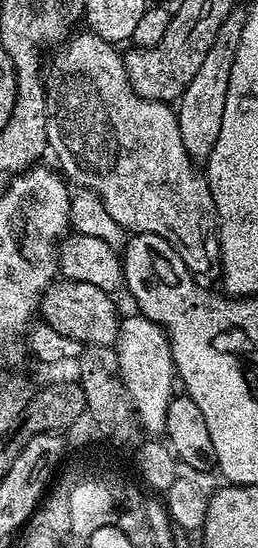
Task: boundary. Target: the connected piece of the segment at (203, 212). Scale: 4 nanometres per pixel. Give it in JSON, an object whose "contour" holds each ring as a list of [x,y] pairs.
{"contour":[[[85,32],[86,34],[75,33],[65,44],[57,47],[54,59],[49,59],[48,65],[44,70],[46,79],[46,99],[48,100],[48,140],[46,141],[49,153],[58,157],[57,165],[60,167],[61,173],[65,175],[71,183],[79,182],[79,187],[92,191],[98,196],[98,199],[104,204],[104,208],[108,208],[108,216],[112,216],[112,220],[116,220],[116,224],[121,226],[123,231],[133,232],[134,234],[155,234],[164,240],[168,240],[168,244],[172,244],[172,248],[176,248],[176,252],[180,256],[180,260],[184,260],[184,264],[190,273],[195,276],[203,276],[210,270],[210,257],[219,253],[217,233],[212,232],[212,211],[214,201],[212,200],[212,192],[210,184],[205,173],[202,174],[197,170],[195,159],[188,156],[188,152],[184,148],[184,144],[180,138],[180,124],[178,123],[178,115],[173,105],[165,102],[153,102],[152,100],[144,100],[144,96],[140,96],[132,88],[132,84],[128,80],[128,72],[126,71],[126,60],[121,53],[117,54],[115,43],[106,42],[100,36],[96,36],[93,32]]]}

